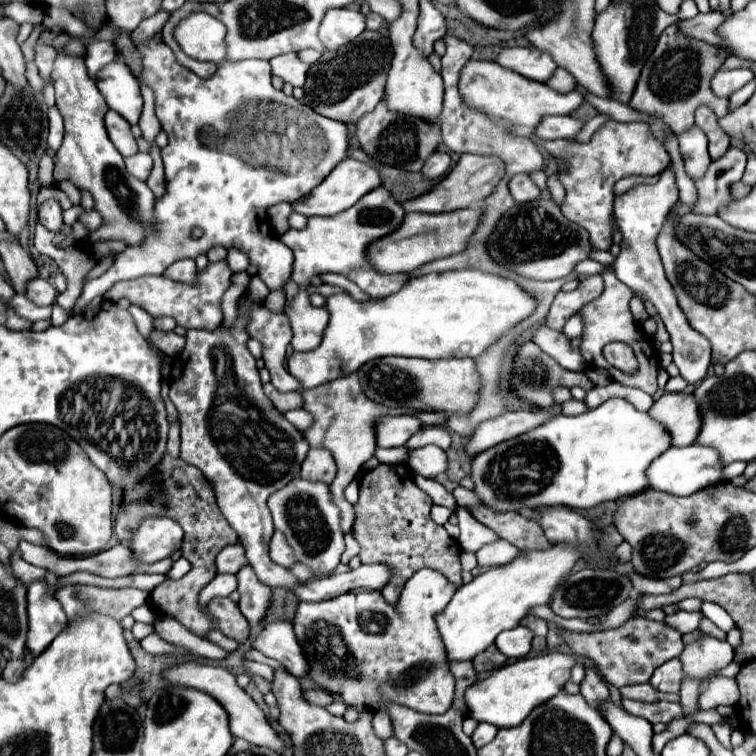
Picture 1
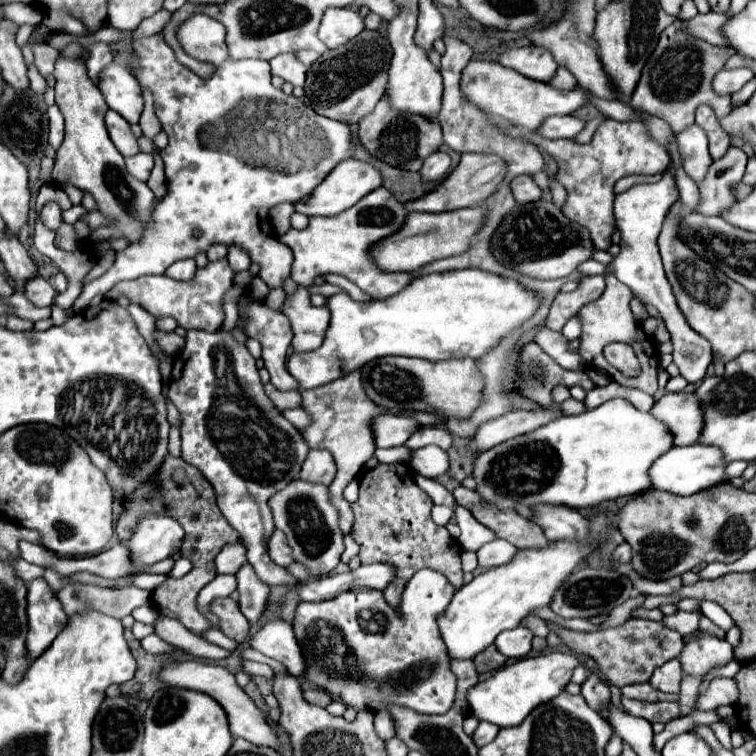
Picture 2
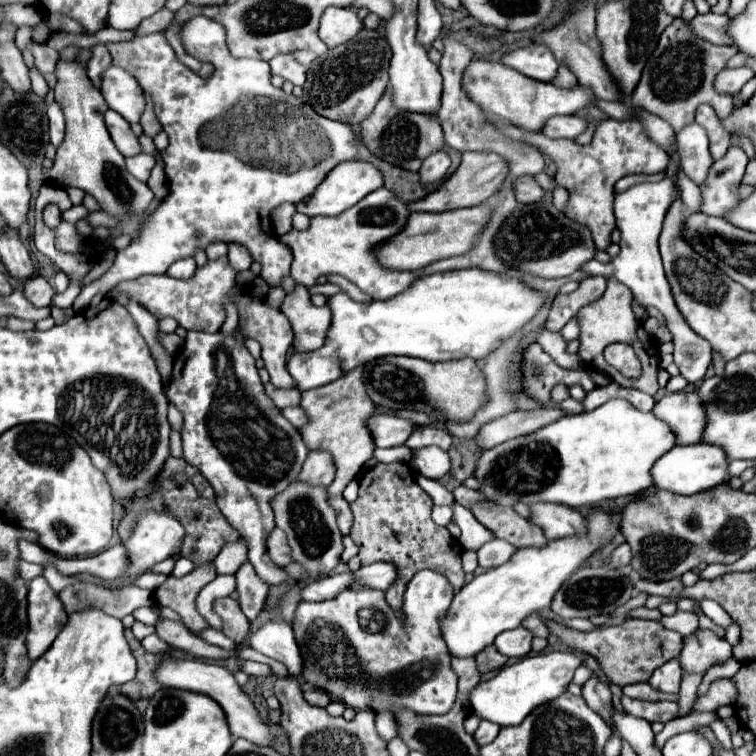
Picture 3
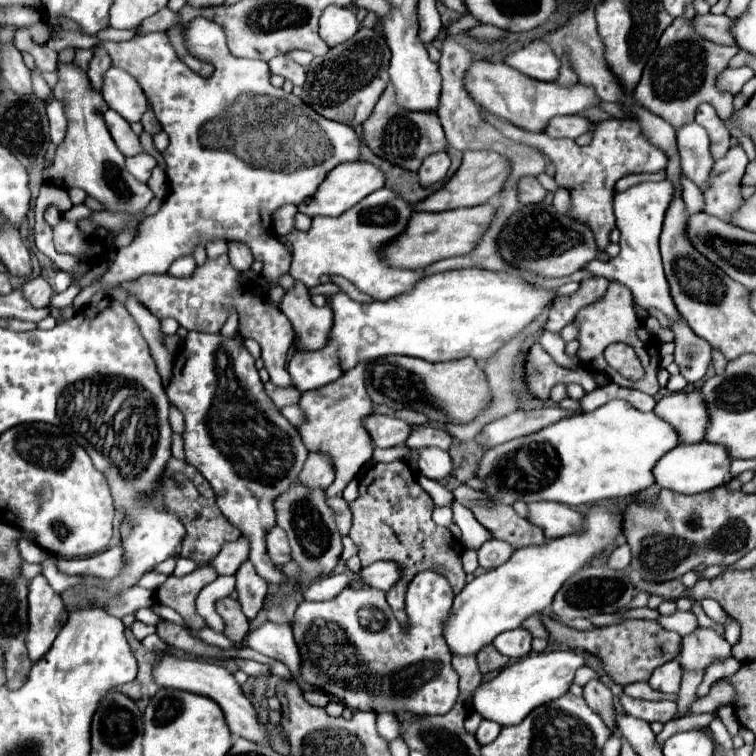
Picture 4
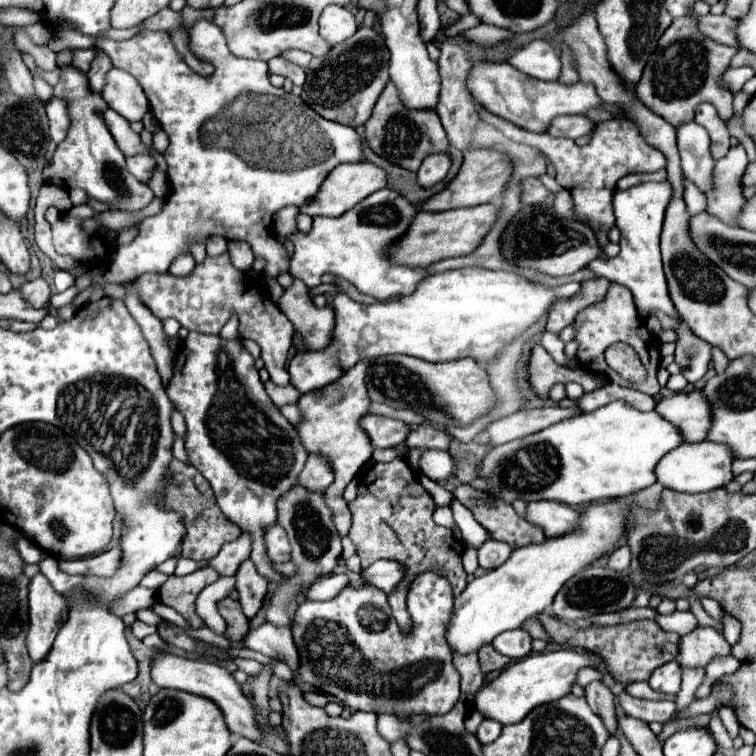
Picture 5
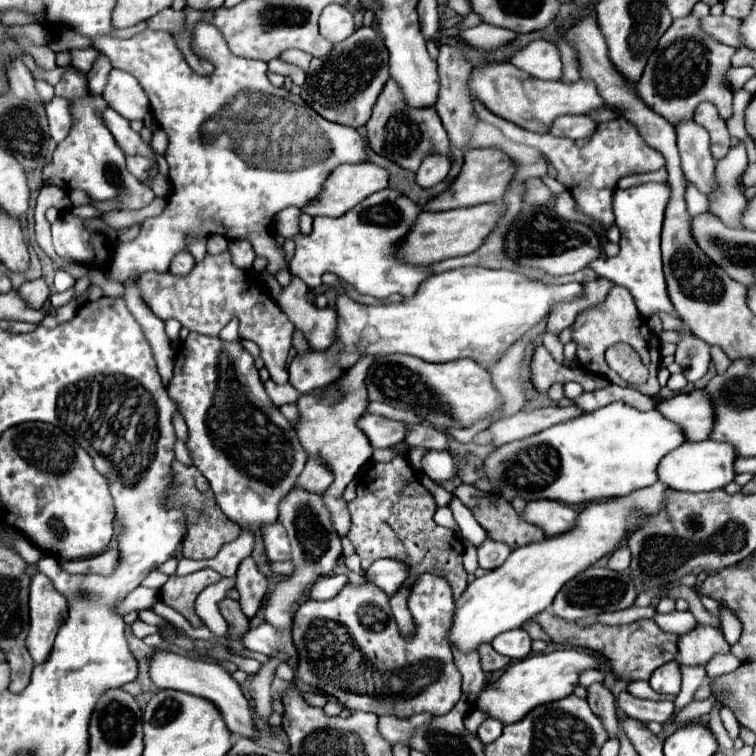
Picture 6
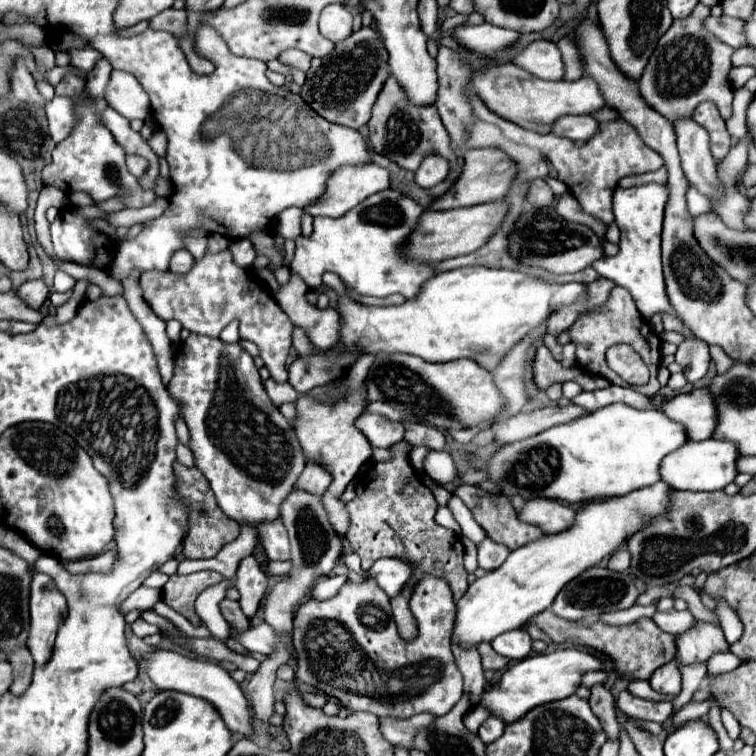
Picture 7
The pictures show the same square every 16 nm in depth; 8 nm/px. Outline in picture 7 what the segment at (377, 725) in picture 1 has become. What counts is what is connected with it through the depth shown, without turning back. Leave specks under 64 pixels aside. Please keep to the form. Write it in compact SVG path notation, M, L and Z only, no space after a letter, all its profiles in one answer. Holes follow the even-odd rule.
M418 714L406 720L396 720L396 718L380 718L380 732L390 744L400 744L408 750L412 750L412 738L416 730L422 726L430 726L434 720L432 714Z

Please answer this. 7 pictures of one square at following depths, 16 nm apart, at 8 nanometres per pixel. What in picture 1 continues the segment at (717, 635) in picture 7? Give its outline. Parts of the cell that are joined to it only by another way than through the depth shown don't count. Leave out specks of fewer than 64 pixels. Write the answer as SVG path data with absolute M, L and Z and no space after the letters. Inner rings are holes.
M704 636L700 642L690 644L680 654L680 662L688 678L710 680L718 670L726 668L734 658L734 648L728 642L720 642L712 636Z

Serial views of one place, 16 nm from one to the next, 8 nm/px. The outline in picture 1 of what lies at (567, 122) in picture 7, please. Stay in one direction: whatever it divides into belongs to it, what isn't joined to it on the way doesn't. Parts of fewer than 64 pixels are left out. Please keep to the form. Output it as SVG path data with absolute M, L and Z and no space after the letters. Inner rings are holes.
M544 116L534 128L534 136L540 140L574 138L582 130L582 122L572 116Z

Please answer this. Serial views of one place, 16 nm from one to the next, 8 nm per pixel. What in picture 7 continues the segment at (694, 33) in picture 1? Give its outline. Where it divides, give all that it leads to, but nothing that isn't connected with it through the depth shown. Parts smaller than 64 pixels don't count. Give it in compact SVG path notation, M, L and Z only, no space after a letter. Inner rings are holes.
M708 16L704 18L704 28L716 36L720 42L732 46L732 48L740 48L744 46L744 34L742 34L742 20L738 18L730 18L730 16Z

